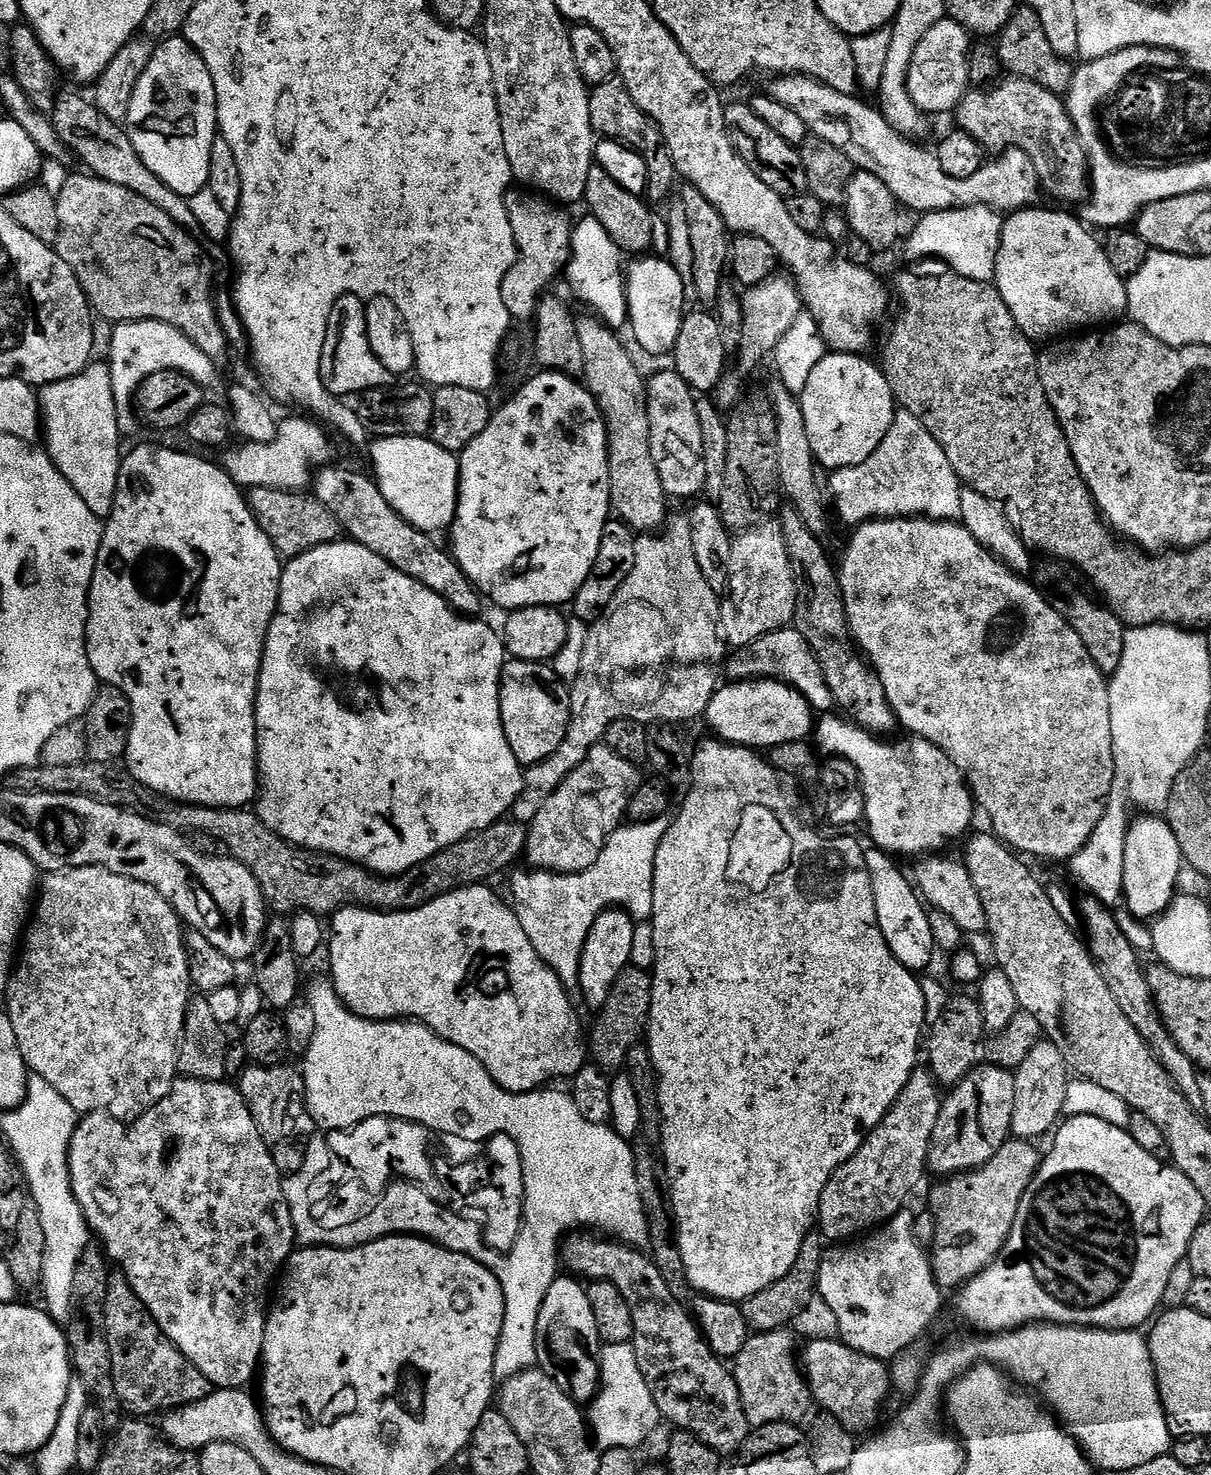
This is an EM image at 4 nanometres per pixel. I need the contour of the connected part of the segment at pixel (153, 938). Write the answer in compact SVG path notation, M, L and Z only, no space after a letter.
M63 868L60 872L47 873L39 881L34 915L23 937L22 951L19 953L12 979L8 982L6 1013L10 1022L13 1023L18 1046L21 1047L22 1057L25 1058L29 1069L35 1075L46 1078L46 1082L50 1082L50 1086L54 1086L54 1090L58 1090L58 1094L62 1094L62 1098L66 1098L66 1102L70 1102L70 1106L74 1106L77 1113L107 1112L116 1120L131 1122L139 1120L155 1104L162 1102L166 1094L170 1094L173 1084L178 1079L176 1063L192 991L186 928L180 915L176 913L166 898L162 898L162 894L158 894L150 886L134 878L114 874L105 868Z

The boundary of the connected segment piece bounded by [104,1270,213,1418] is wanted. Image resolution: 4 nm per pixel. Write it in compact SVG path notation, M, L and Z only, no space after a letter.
M119 1270L113 1271L108 1277L104 1313L106 1314L106 1338L110 1346L114 1390L116 1397L120 1399L121 1409L125 1413L136 1418L152 1418L155 1412L167 1414L176 1408L184 1408L187 1404L202 1402L202 1398L206 1398L208 1393L213 1391L212 1384L204 1377L202 1370L198 1370L198 1366L194 1366L194 1362L184 1357L178 1350L178 1346L174 1346L174 1342L166 1338L158 1322L154 1322L150 1310L146 1310L138 1294L134 1294L124 1273Z

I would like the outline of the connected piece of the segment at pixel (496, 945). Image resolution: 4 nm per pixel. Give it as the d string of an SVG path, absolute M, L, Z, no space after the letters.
M473 884L466 888L455 888L453 892L448 892L444 896L439 896L433 900L425 900L417 903L417 908L408 908L405 912L392 912L393 910L377 910L375 908L342 908L335 913L330 920L330 939L326 944L328 952L328 964L332 967L332 977L330 983L339 996L340 1001L355 1014L366 1022L419 1022L434 1034L438 1034L446 1042L454 1046L462 1046L494 1078L498 1086L502 1086L508 1092L535 1092L543 1089L551 1080L571 1078L578 1074L586 1066L586 1032L580 1029L580 1020L576 1017L576 1012L572 1009L573 997L562 986L558 974L542 962L538 950L530 946L530 938L526 938L526 930L522 930L522 922L518 922L515 911L507 903L504 904L488 889L484 884Z

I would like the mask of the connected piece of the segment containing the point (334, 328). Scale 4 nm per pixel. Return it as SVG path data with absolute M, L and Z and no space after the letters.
M340 296L330 310L330 318L326 326L326 342L322 346L320 373L322 382L330 394L341 398L352 398L357 394L369 392L371 388L387 388L394 377L378 357L370 350L370 338L366 338L365 301L358 296Z

